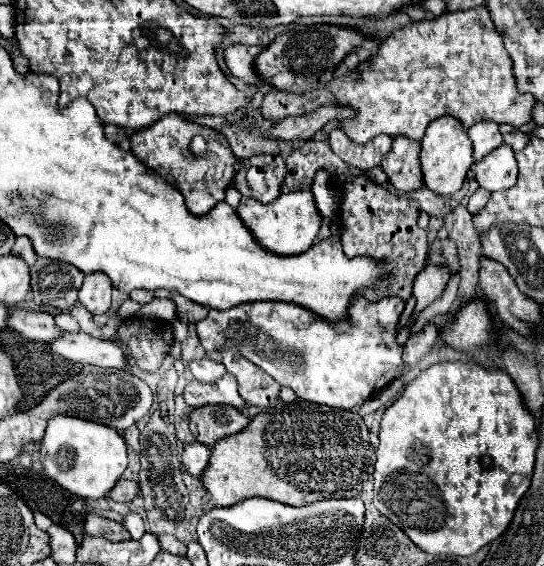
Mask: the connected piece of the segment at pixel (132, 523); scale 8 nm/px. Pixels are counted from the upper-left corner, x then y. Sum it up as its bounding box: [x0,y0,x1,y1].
[124,515,142,539]

